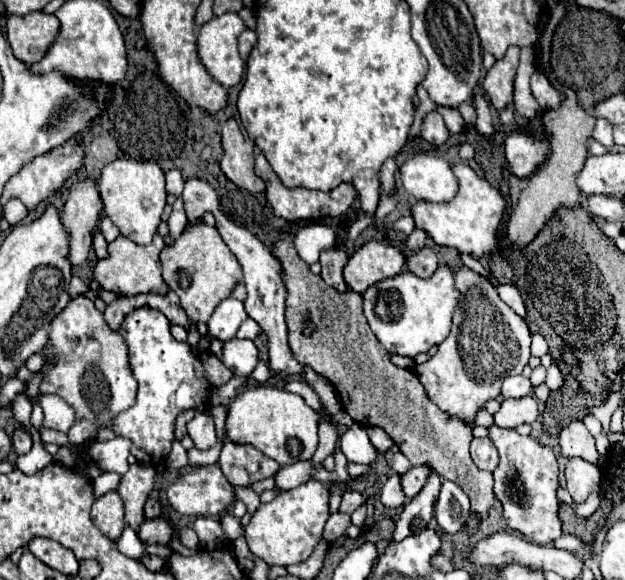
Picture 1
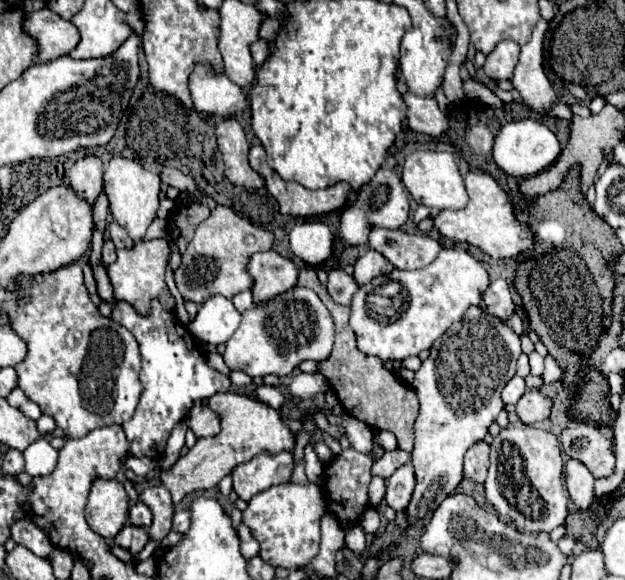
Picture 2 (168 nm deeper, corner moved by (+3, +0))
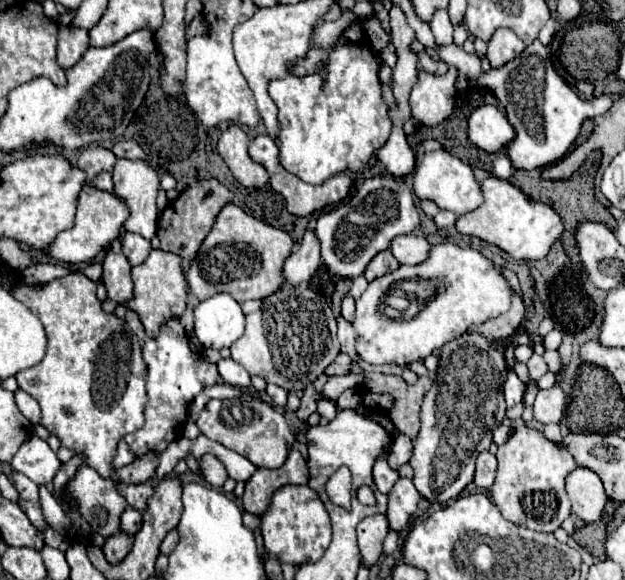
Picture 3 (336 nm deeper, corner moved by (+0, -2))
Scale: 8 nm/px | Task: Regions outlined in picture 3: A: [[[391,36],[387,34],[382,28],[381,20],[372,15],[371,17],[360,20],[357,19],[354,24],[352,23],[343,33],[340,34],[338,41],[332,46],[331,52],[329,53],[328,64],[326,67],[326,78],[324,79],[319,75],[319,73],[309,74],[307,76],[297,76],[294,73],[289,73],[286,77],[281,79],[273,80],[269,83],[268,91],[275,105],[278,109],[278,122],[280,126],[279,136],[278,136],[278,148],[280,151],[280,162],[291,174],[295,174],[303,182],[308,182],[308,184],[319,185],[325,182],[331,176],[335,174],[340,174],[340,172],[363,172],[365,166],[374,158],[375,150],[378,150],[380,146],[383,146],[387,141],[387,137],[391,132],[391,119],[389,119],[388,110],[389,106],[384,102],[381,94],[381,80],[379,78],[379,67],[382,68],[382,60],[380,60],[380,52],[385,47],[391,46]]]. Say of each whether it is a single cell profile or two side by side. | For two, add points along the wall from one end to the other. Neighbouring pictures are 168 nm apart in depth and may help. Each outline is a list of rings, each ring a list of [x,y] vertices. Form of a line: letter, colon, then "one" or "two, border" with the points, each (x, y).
A: one

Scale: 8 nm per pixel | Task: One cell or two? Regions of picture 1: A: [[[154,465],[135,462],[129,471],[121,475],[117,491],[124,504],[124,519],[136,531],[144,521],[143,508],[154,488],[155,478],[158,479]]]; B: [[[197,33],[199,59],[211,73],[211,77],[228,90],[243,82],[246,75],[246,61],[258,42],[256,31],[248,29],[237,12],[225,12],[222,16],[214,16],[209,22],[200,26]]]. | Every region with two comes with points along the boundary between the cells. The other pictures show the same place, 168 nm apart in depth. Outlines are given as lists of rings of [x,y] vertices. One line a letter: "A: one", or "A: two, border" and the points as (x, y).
A: one
B: two, border (247, 29), (237, 38), (238, 52), (245, 61)

